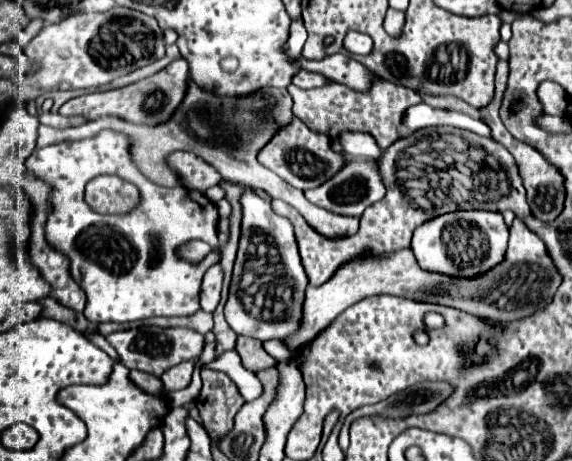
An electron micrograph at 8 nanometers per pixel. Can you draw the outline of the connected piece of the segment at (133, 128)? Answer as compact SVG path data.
M189 79L189 91L185 93L185 99L181 101L181 107L173 113L173 119L169 123L161 123L157 127L145 127L137 123L129 123L125 119L117 119L111 115L105 115L101 119L89 121L81 127L69 127L69 129L55 129L55 127L39 127L39 139L37 147L47 147L63 141L77 141L77 139L87 139L95 137L101 129L113 129L127 133L131 139L131 149L137 167L149 177L153 183L161 187L177 187L179 179L177 173L171 171L167 165L167 157L173 151L191 151L209 161L221 175L223 179L235 181L249 185L253 189L263 189L267 191L273 199L281 199L289 205L293 205L305 221L319 231L325 237L347 237L355 235L359 229L359 219L357 217L341 217L337 213L329 213L313 203L309 203L303 195L303 191L291 187L283 179L279 179L273 171L265 169L257 161L259 149L275 135L277 129L285 127L285 123L293 121L293 111L291 111L291 97L287 91L275 91L275 89L263 89L255 91L253 95L243 95L243 97L221 97L215 95L197 83Z

